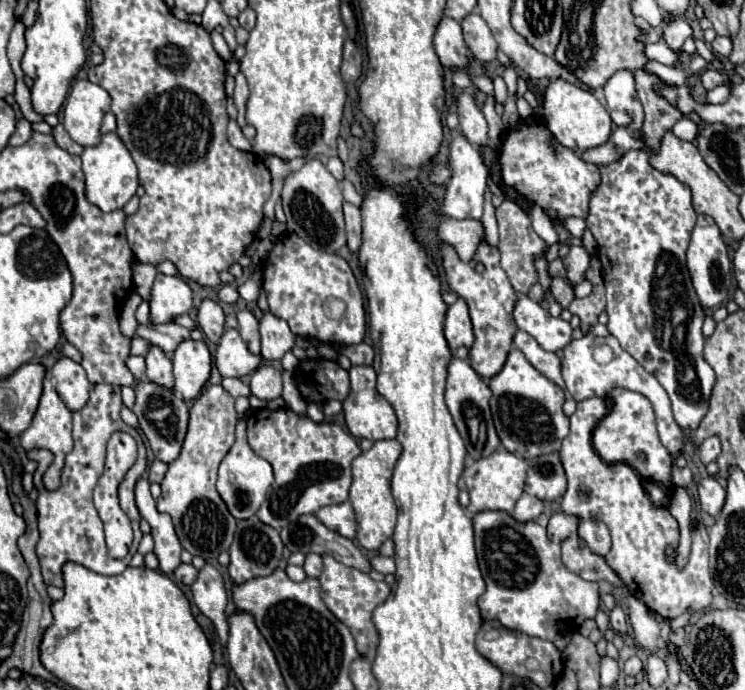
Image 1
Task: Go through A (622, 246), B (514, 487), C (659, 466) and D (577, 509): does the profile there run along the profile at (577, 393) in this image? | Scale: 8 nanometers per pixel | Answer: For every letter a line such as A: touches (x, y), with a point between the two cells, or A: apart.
A: touches (653, 377)
B: apart
C: touches (653, 413)
D: touches (592, 397)

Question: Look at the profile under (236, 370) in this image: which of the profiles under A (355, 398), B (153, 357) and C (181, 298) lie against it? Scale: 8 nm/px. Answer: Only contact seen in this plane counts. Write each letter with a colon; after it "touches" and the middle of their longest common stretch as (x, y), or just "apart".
A: apart
B: apart
C: apart

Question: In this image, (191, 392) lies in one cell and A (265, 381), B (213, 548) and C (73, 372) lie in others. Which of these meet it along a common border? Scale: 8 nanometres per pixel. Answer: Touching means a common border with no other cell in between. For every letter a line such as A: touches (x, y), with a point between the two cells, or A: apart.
A: apart
B: touches (199, 395)
C: apart

